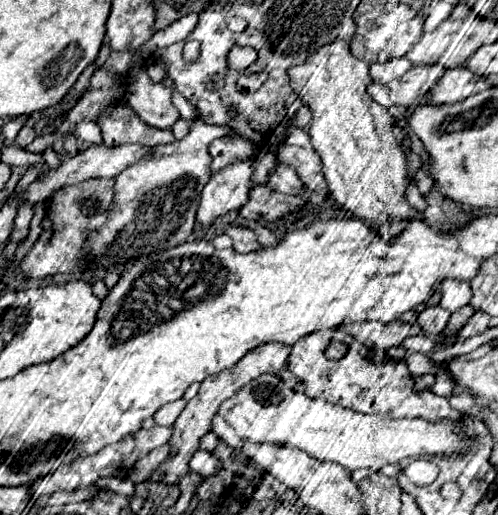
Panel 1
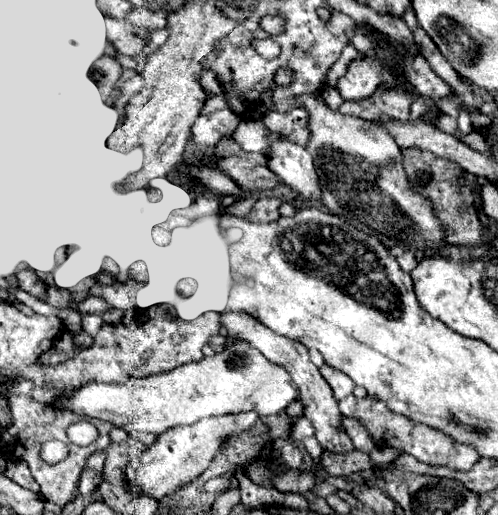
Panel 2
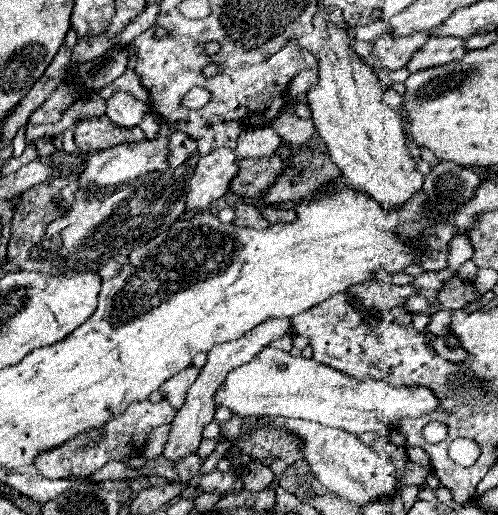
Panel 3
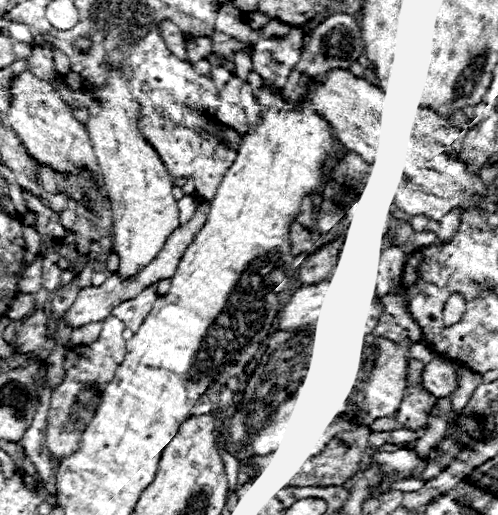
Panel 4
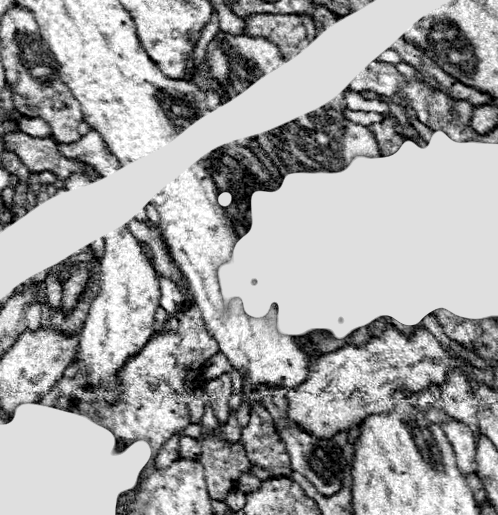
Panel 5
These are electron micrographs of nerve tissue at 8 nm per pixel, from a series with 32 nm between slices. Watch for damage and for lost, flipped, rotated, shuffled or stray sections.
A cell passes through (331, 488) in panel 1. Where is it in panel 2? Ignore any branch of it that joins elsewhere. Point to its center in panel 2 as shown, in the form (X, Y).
(179, 455)

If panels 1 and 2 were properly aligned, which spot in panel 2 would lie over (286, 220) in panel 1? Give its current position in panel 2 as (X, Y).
(225, 185)

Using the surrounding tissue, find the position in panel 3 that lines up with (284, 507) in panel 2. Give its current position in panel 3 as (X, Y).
(234, 511)

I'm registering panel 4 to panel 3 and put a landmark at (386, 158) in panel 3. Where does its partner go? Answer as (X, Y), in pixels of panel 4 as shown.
(369, 109)

